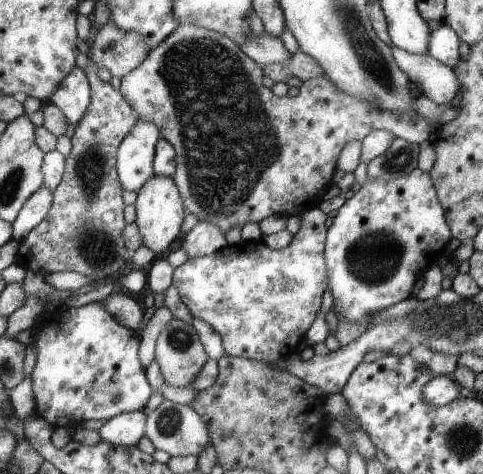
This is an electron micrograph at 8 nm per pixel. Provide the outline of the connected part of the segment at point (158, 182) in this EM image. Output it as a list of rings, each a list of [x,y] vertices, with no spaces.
[[[155,174],[137,192],[135,202],[137,217],[135,222],[144,246],[148,246],[156,254],[156,257],[178,238],[178,234],[182,230],[185,204],[182,204],[180,193],[179,187],[173,177],[166,176],[166,174]]]

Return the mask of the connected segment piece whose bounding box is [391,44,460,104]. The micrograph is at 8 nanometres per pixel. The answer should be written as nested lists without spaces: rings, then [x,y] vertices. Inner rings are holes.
[[[391,44],[396,64],[407,73],[407,78],[418,84],[424,94],[436,104],[448,104],[459,92],[460,82],[453,68],[426,54],[412,54]]]

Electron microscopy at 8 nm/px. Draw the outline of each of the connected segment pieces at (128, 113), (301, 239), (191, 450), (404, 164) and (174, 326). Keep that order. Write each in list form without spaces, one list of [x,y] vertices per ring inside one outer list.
[[[96,12],[89,17],[94,21],[92,38],[88,40],[90,51],[86,72],[92,81],[92,106],[86,118],[78,124],[73,136],[72,154],[67,157],[67,169],[56,191],[54,208],[48,218],[21,242],[19,262],[29,271],[54,274],[74,270],[90,277],[92,287],[103,288],[107,284],[121,284],[120,278],[132,270],[148,274],[152,263],[144,268],[132,266],[134,251],[126,247],[124,230],[128,226],[127,205],[124,202],[124,185],[120,180],[118,156],[122,143],[132,134],[138,116],[125,94],[98,76],[100,66],[94,62],[94,44],[100,34],[96,24]]]
[[[312,208],[304,212],[300,230],[285,248],[271,249],[262,239],[228,245],[212,254],[189,258],[174,269],[172,286],[178,290],[193,318],[204,320],[222,337],[226,355],[273,364],[298,352],[298,346],[320,312],[322,294],[328,288],[324,268],[326,220],[326,213],[320,208]]]
[[[163,399],[154,411],[150,411],[146,421],[146,437],[154,444],[156,449],[164,450],[171,457],[176,455],[198,456],[211,443],[211,432],[207,423],[188,405],[174,403]]]
[[[396,137],[384,154],[368,162],[367,176],[386,182],[404,176],[418,167],[419,154],[419,144]]]
[[[172,317],[172,320],[162,328],[156,342],[155,359],[160,366],[162,378],[168,386],[174,388],[188,388],[198,378],[198,372],[207,364],[209,356],[200,340],[199,332],[184,320]]]

